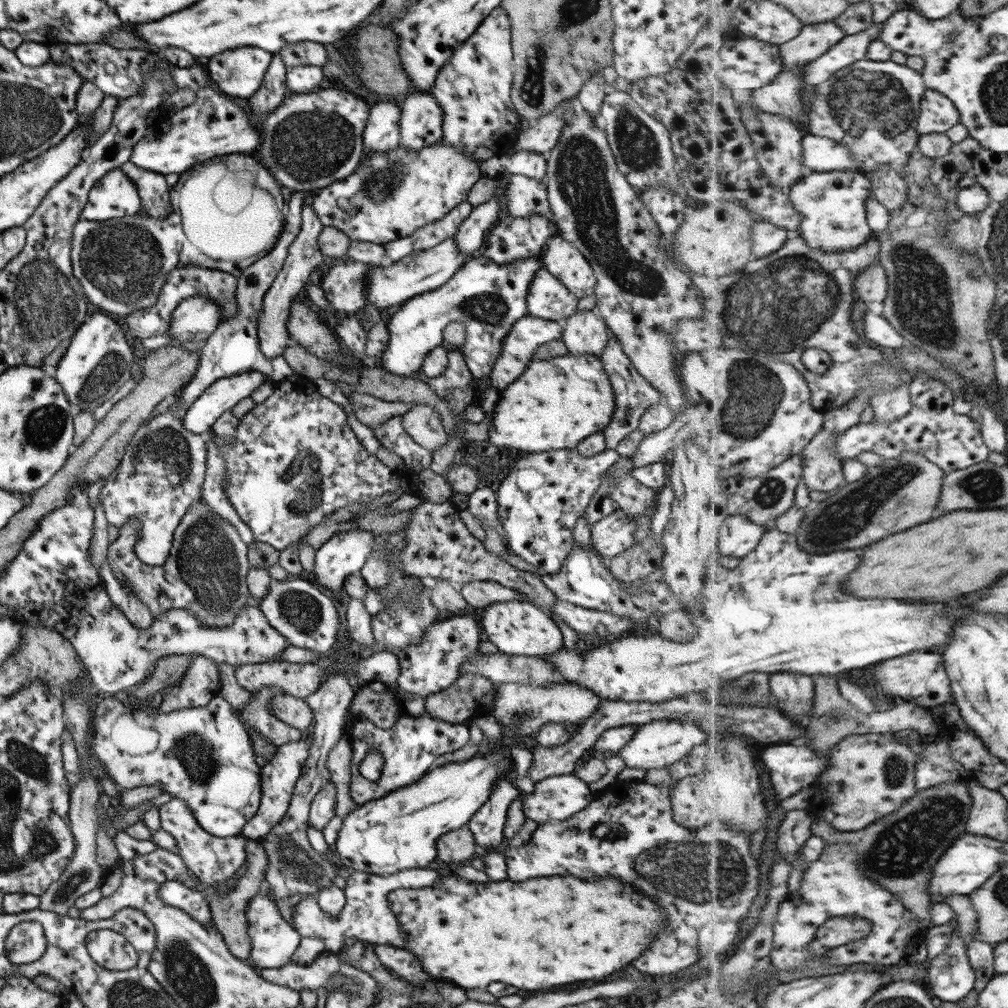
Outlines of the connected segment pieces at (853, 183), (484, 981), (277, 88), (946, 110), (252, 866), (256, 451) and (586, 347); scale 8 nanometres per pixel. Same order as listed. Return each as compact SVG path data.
M833 170L807 174L789 194L802 216L802 226L796 235L808 240L809 246L826 252L846 252L874 238L865 210L865 200L873 197L873 193L864 172Z
M449 871L439 872L439 885L421 888L398 888L387 893L387 904L393 916L397 918L401 930L405 932L405 950L413 954L415 960L419 960L421 968L433 976L435 981L447 980L455 987L461 988L464 992L475 990L475 988L485 988L489 982L503 982L515 988L523 990L549 990L557 988L567 982L587 982L587 980L599 980L615 970L621 970L629 960L637 958L639 952L647 946L651 940L649 936L661 926L663 922L663 910L661 906L649 902L651 898L645 898L637 892L633 892L629 886L623 886L619 880L611 878L595 878L597 882L581 882L577 878L529 878L525 882L467 882L459 876Z
M273 53L271 62L263 75L261 86L249 98L250 114L261 116L270 113L285 96L287 84L285 84L286 68L281 62L281 56Z
M927 89L921 101L921 114L917 124L919 137L933 133L946 133L961 122L955 103L941 91Z
M247 839L245 845L245 854L247 858L245 861L246 871L235 882L233 889L226 894L219 894L217 892L209 895L209 903L207 905L211 908L211 920L215 924L216 929L221 933L221 938L227 946L227 950L239 960L243 960L253 955L254 949L251 947L251 940L247 936L247 920L245 920L245 911L247 911L247 903L249 898L257 893L261 893L263 876L267 868L267 856L262 848L259 840Z
M272 392L238 419L233 443L228 444L211 428L205 432L204 438L209 442L213 440L223 460L227 474L223 492L228 504L252 532L253 540L269 544L278 551L305 536L325 516L356 503L372 501L384 492L391 494L399 488L395 470L382 465L361 445L347 422L343 406L317 394L307 396L299 392Z
M592 310L574 312L562 322L561 342L568 354L595 354L599 357L607 342L606 326Z

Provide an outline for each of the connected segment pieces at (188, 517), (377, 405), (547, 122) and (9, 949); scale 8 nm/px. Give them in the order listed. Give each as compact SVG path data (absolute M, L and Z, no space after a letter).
M202 498L192 508L181 517L179 524L173 530L173 540L171 540L170 554L161 563L161 566L148 566L141 562L133 550L133 545L139 535L139 522L137 520L127 520L118 530L118 536L109 543L106 550L106 556L109 558L109 568L113 576L119 582L125 582L129 592L137 596L139 602L143 602L152 618L167 612L173 608L185 608L189 610L203 628L223 628L231 626L235 621L237 612L243 608L249 596L246 587L246 574L249 563L246 557L247 545L239 538L237 531L231 524L217 517L217 514L211 513L204 504Z
M349 394L349 405L353 416L370 428L376 428L394 415L402 415L411 407L411 403L385 402L367 394Z
M571 99L563 100L551 112L537 118L526 130L521 130L513 146L513 152L527 150L546 155L557 143L561 127L565 125L563 113L573 110L573 106L574 102Z
M33 921L19 922L5 938L5 955L13 965L28 963L43 954L45 945L41 924Z

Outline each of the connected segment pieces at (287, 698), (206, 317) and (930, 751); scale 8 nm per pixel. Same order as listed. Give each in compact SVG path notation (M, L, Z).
M276 694L270 699L270 712L282 723L300 732L313 722L312 711L305 700L287 694Z
M198 295L181 300L171 312L167 334L175 342L204 341L221 322L221 311L209 298Z
M945 740L930 743L916 767L917 789L927 789L939 784L968 781L973 775L951 757L950 744Z

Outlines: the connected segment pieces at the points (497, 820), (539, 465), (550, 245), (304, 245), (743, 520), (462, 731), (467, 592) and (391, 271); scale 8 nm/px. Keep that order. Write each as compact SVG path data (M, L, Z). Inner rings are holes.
M508 777L495 780L490 791L466 824L479 852L493 851L501 844L509 803L522 795Z
M576 449L527 453L509 467L496 492L496 514L510 553L536 566L543 574L555 574L574 544L573 526L586 510L599 476L619 456L614 449L583 457Z
M554 236L544 245L539 260L545 270L557 278L575 299L578 300L593 293L595 277L589 264L573 244Z
M309 196L300 208L300 232L295 236L292 244L288 246L288 254L284 259L280 272L273 279L269 289L262 297L262 311L256 322L256 335L259 349L263 357L272 359L281 355L287 344L287 331L285 331L285 320L289 314L293 298L299 294L302 287L313 279L312 272L319 264L323 264L324 257L320 254L317 246L317 238L322 232L319 218L313 214Z
M730 515L721 527L721 552L729 563L747 557L760 544L765 531L747 516Z
M402 711L398 715L398 720L389 729L375 727L367 718L361 716L353 717L353 724L348 733L351 750L349 797L358 805L362 805L383 798L385 794L393 793L405 786L413 785L431 770L437 756L460 749L469 741L467 727L467 722L448 724L430 718L425 712L419 717L413 717ZM367 751L376 751L383 758L376 782L365 780L358 770L359 762L363 760Z
M469 581L458 588L459 594L467 602L470 612L482 610L487 605L501 601L531 601L525 595L493 581Z
M451 237L432 246L432 248L417 251L416 254L403 256L396 262L391 262L388 266L372 266L366 270L364 282L364 300L366 304L371 304L378 311L385 310L394 304L401 304L405 300L434 290L442 286L449 280L457 268L473 255L461 255L456 248Z

